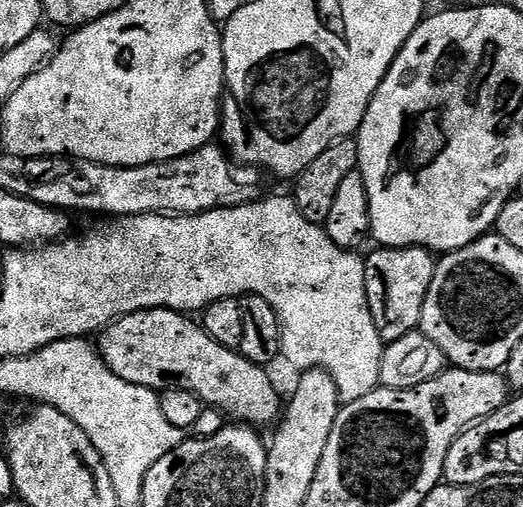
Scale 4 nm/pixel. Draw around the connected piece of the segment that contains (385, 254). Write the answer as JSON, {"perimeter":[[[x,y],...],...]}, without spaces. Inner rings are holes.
{"perimeter":[[[423,246],[410,248],[373,249],[372,255],[364,258],[366,272],[366,296],[370,304],[370,316],[374,316],[374,328],[384,343],[402,340],[411,330],[420,330],[422,308],[426,304],[426,292],[434,280],[437,259],[433,251]]]}

